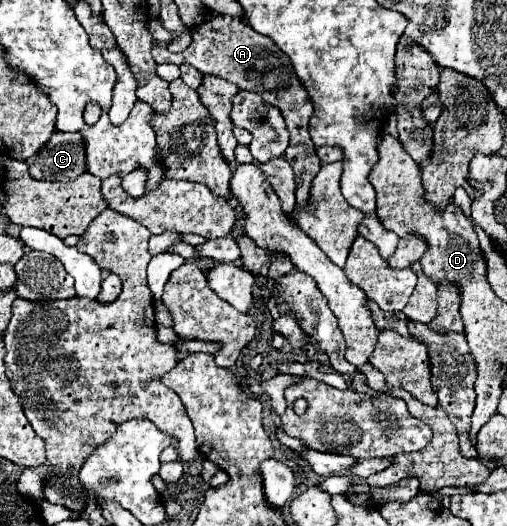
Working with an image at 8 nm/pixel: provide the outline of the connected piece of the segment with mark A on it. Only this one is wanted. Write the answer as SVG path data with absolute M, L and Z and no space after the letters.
M217 16L209 20L207 24L199 26L193 30L193 42L187 50L172 53L167 47L161 45L153 46L153 56L157 64L172 63L181 65L182 63L193 64L199 72L203 74L215 74L219 78L225 78L239 86L241 90L257 92L265 102L277 106L287 122L287 130L291 134L289 148L285 150L285 160L291 164L295 172L295 182L297 182L297 204L303 208L309 202L309 190L311 182L317 176L321 168L321 160L315 154L315 144L309 138L309 118L313 114L313 102L301 84L299 76L293 70L293 64L289 56L279 50L271 38L255 32L247 22L233 18L233 16Z

